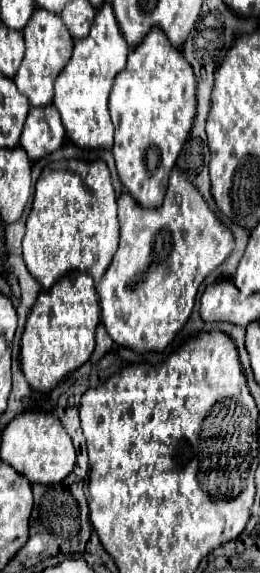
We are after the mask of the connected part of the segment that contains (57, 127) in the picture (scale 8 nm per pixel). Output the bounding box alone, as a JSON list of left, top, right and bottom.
[20,104,66,160]

